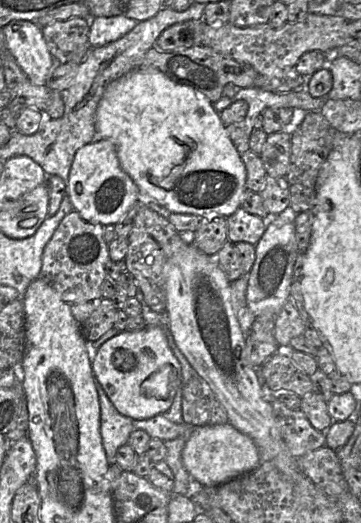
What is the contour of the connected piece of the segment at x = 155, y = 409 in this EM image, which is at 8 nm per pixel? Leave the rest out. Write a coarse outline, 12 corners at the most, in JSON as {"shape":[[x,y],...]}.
{"shape":[[161,326],[123,330],[93,374],[133,420],[170,409],[181,366]]}

